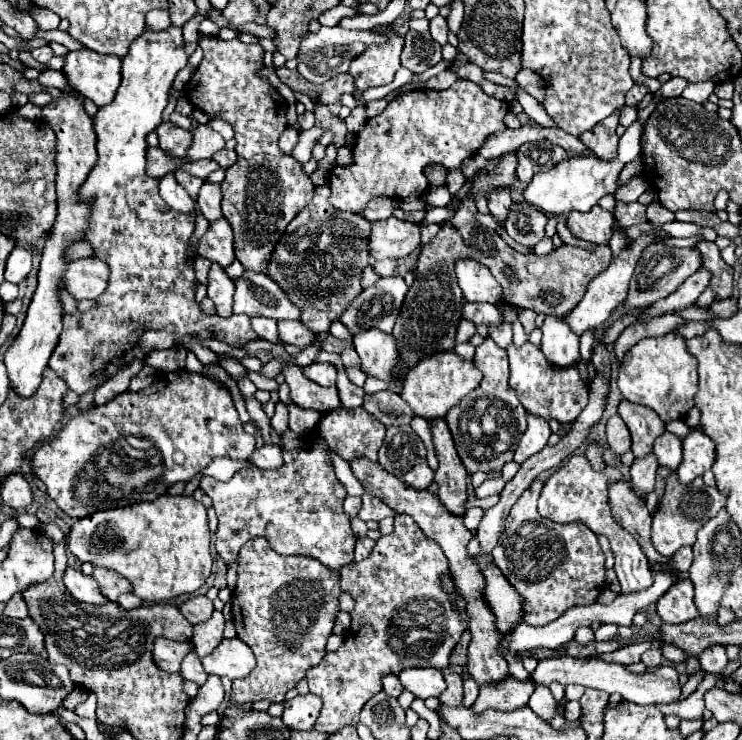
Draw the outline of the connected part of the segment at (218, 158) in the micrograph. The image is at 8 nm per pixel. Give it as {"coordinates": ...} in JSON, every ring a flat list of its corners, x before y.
{"coordinates":[[222,149,218,155,214,155,214,161,220,165,220,167,232,167,236,163,236,151,228,151,228,149]]}

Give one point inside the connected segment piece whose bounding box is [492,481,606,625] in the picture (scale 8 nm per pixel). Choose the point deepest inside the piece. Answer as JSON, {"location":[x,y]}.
{"location":[553,566]}

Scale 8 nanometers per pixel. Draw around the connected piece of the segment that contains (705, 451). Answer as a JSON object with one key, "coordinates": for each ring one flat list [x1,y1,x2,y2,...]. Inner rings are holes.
{"coordinates":[[694,431,682,441,682,447,684,447,684,457,676,473,682,483,690,483,694,477,700,477,704,471,712,467,714,441,708,439,704,433]]}

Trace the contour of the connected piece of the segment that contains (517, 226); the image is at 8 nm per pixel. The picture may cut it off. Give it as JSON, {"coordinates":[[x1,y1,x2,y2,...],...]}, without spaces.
{"coordinates":[[512,203,510,215,504,223,506,233,520,245,534,249,540,239,544,239,544,227,548,217,528,203]]}

